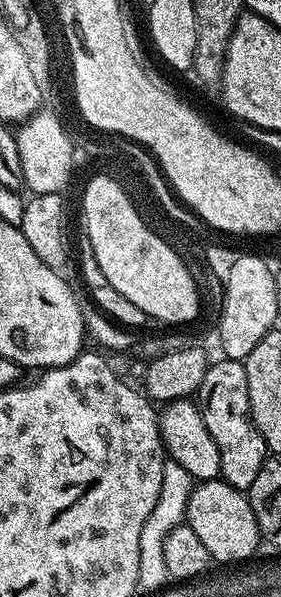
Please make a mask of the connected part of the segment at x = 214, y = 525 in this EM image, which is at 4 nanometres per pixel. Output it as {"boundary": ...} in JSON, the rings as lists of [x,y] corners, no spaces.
{"boundary":[[[218,477],[198,482],[189,495],[187,509],[185,510],[184,522],[203,541],[203,546],[207,549],[210,560],[221,563],[241,563],[244,559],[249,559],[257,551],[257,546],[262,546],[261,530],[255,521],[255,513],[249,504],[249,496],[246,492],[235,489],[224,479]]]}

